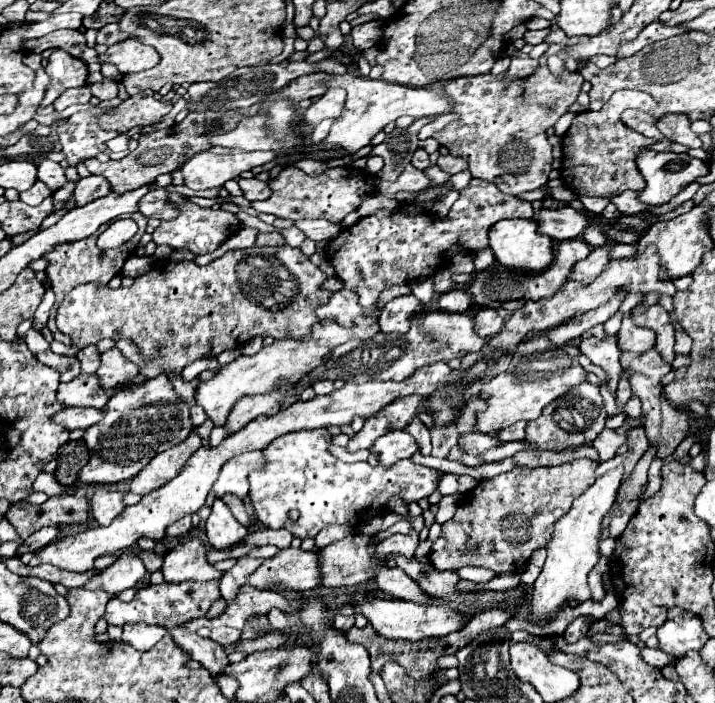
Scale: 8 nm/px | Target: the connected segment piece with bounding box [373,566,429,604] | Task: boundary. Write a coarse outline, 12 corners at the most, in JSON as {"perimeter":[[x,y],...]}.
{"perimeter":[[381,566],[373,582],[393,598],[429,604],[415,580],[401,568]]}

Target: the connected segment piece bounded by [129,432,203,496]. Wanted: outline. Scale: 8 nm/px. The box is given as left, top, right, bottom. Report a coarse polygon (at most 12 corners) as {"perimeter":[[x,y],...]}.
{"perimeter":[[195,432],[155,456],[131,480],[131,494],[147,496],[181,472],[203,440]]}

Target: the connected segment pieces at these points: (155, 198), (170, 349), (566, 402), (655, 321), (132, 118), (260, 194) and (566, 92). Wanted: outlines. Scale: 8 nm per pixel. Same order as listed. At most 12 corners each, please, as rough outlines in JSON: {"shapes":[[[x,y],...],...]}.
{"shapes":[[[159,175],[139,202],[139,212],[159,220],[177,218],[167,190],[171,175]],[[291,246],[161,260],[57,310],[79,350],[129,338],[141,376],[181,376],[331,292]],[[583,382],[527,424],[525,442],[565,450],[605,428],[599,386]],[[659,306],[631,312],[639,326],[655,330],[665,364],[675,360],[669,314]],[[151,90],[99,116],[103,130],[119,134],[159,124],[173,108]],[[257,178],[239,180],[249,202],[267,200],[271,188]],[[547,66],[445,80],[459,118],[433,138],[473,178],[541,188],[545,132],[583,76]]]}

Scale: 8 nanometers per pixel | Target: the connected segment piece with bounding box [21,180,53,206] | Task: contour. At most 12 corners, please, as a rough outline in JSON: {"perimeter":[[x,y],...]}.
{"perimeter":[[39,182],[21,192],[21,200],[29,206],[41,204],[53,192]]}

